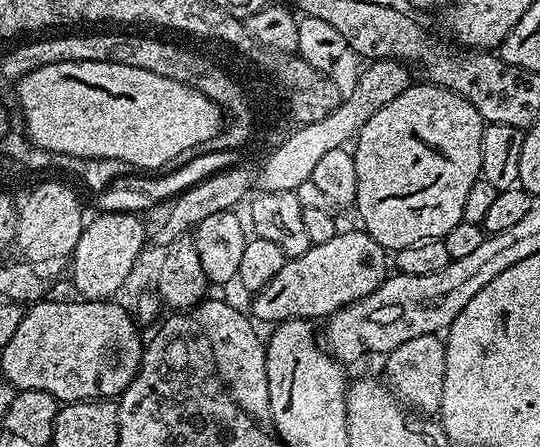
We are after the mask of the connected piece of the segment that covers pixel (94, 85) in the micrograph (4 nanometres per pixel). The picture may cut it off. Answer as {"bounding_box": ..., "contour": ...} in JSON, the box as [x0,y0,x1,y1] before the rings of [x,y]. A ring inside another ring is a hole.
{"bounding_box":[21,63,224,171],"contour":[[[52,63],[48,67],[40,67],[32,71],[24,78],[21,84],[21,102],[23,104],[23,115],[25,117],[25,132],[29,140],[32,139],[42,149],[50,153],[60,153],[69,157],[99,157],[100,159],[116,159],[126,164],[132,164],[138,171],[158,171],[161,165],[169,161],[177,162],[181,153],[189,154],[191,151],[202,147],[206,140],[212,139],[224,126],[224,110],[217,105],[206,93],[186,81],[176,79],[164,79],[164,75],[152,75],[152,71],[144,71],[140,67],[128,67],[120,63]]]}

